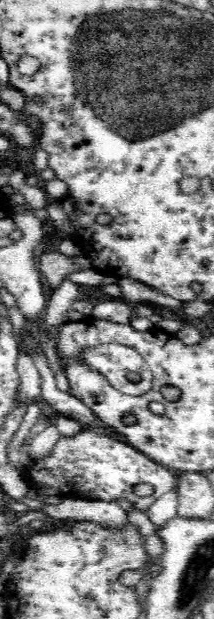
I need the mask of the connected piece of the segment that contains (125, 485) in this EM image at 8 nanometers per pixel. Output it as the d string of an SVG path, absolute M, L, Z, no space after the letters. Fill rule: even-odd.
M82 429L79 433L76 433L76 435L72 435L72 437L62 437L62 435L60 435L60 438L49 455L39 459L30 457L28 461L29 463L26 465L23 473L29 485L36 485L36 487L41 487L42 489L44 489L44 487L46 489L53 489L56 493L63 495L64 498L80 498L80 495L85 495L86 499L118 503L128 508L144 511L144 513L147 513L148 507L150 507L156 499L160 499L162 495L172 491L174 487L177 487L176 477L174 477L169 470L164 468L164 466L160 466L155 461L152 461L147 455L144 455L130 444L114 441L112 437L102 435L94 429ZM138 483L149 483L152 485L154 488L153 494L144 497L134 494L133 489Z

